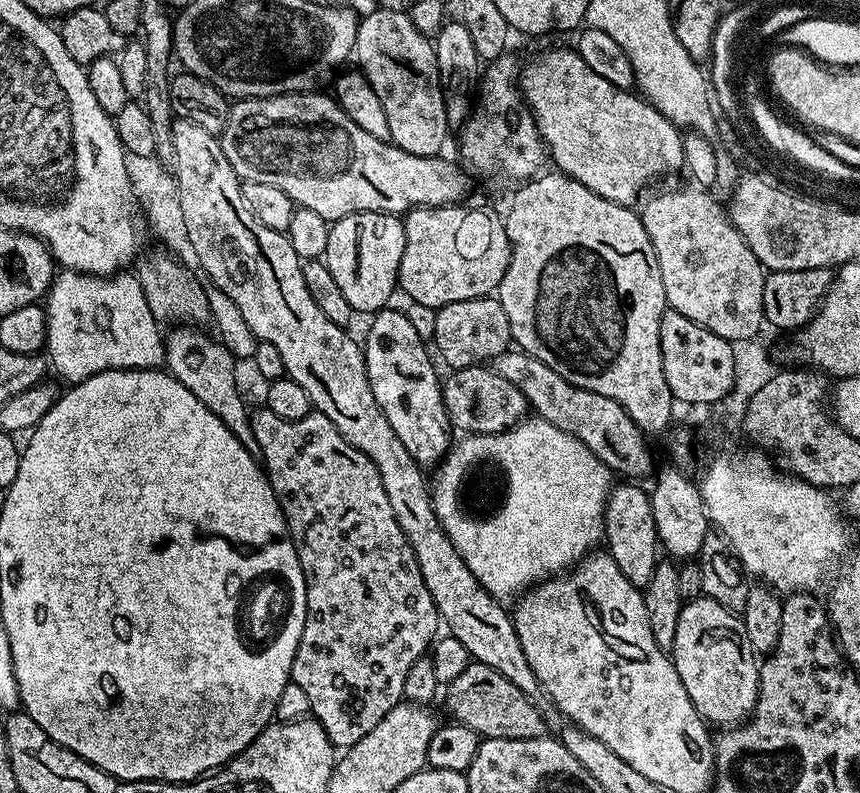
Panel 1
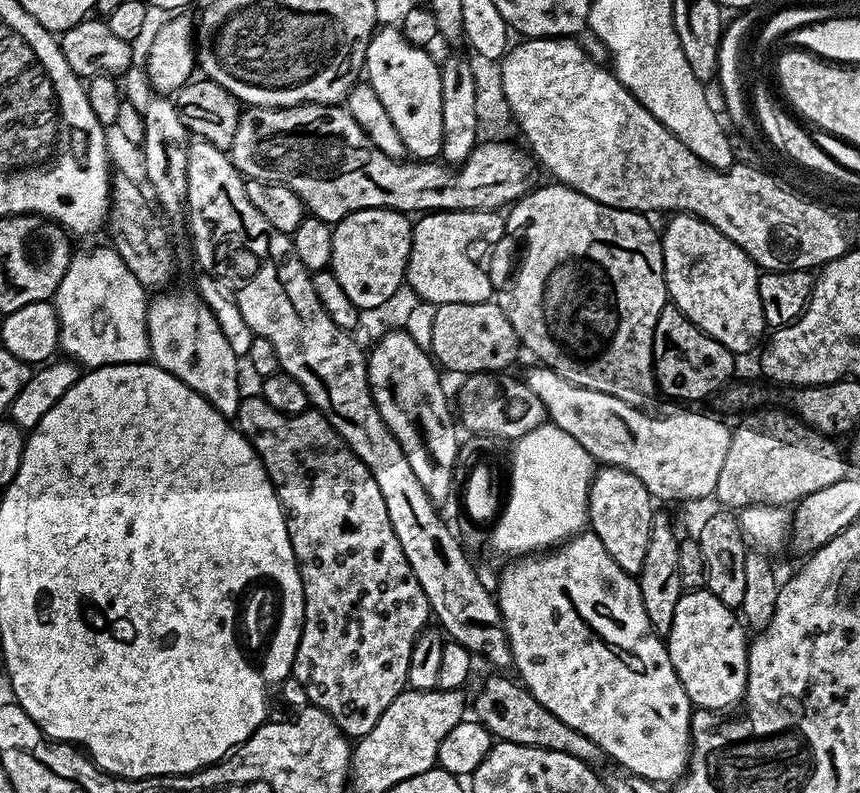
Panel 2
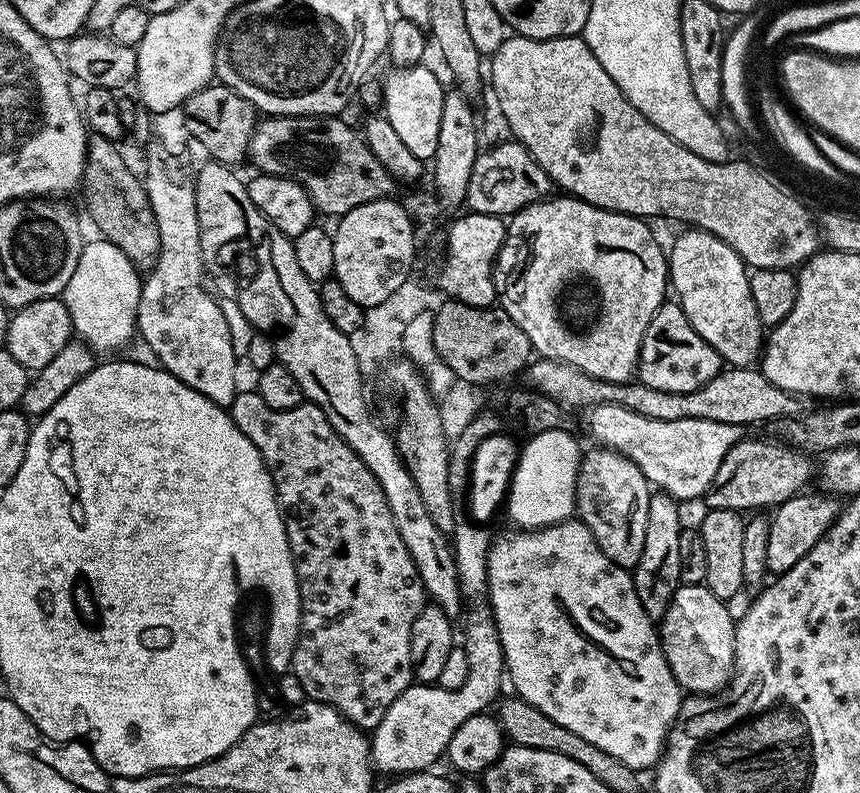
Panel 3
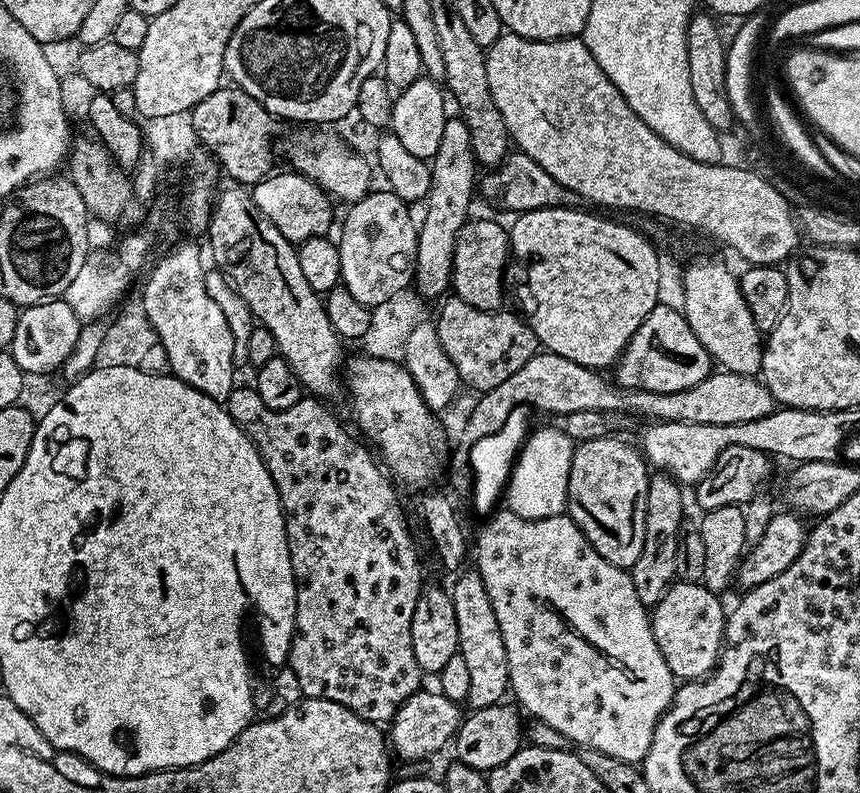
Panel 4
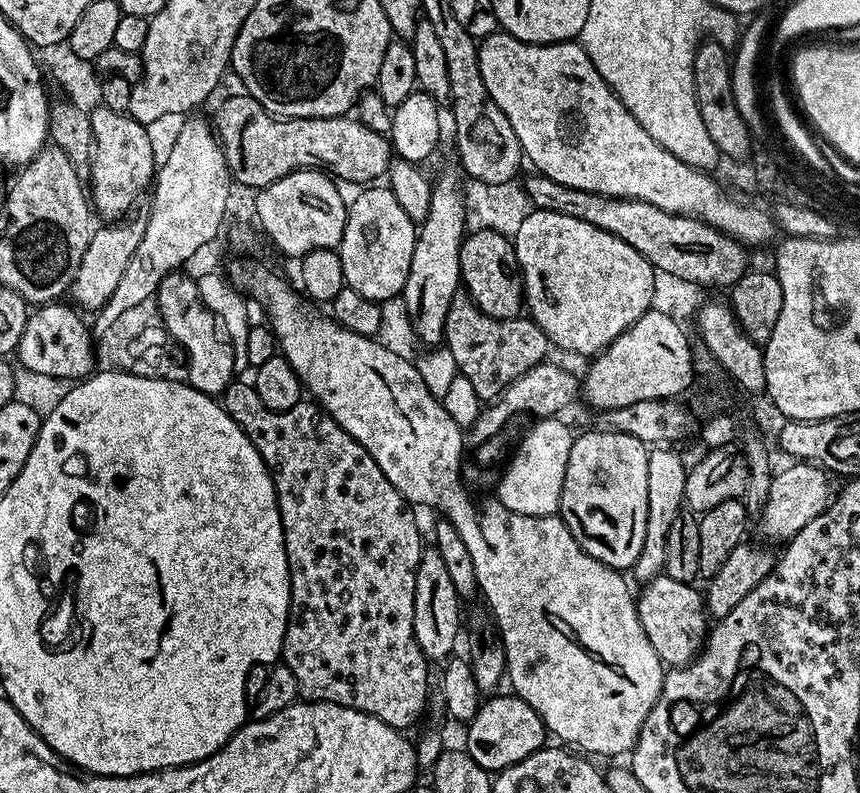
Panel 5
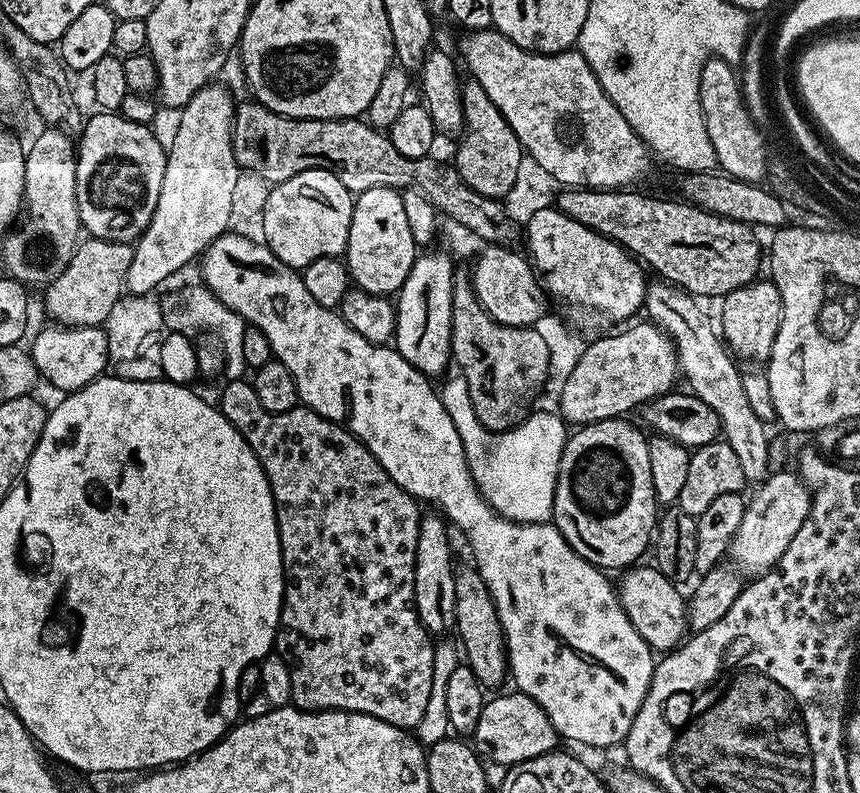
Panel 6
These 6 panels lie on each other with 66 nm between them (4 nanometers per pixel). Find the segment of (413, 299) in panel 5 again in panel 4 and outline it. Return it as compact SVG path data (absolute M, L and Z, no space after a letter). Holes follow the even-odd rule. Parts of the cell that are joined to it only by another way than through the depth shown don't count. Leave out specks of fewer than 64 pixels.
M449 118L446 126L442 126L442 139L438 146L438 154L432 156L430 167L432 169L432 181L426 201L428 209L424 212L424 221L422 219L419 221L416 233L416 271L414 273L414 288L424 298L440 295L440 297L443 297L449 291L452 282L452 251L456 245L458 234L470 219L468 207L472 204L472 192L474 196L474 189L478 184L476 155L470 146L470 130L466 130L464 120Z

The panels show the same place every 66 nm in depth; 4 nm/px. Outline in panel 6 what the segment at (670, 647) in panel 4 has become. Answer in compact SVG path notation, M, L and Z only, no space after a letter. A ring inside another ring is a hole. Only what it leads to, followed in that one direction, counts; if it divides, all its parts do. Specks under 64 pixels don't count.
M632 566L623 573L624 576L621 580L618 580L618 591L620 593L620 601L622 602L622 610L626 610L626 618L630 618L630 622L634 622L634 630L638 630L638 634L642 634L642 638L647 642L648 647L652 649L653 653L656 654L667 654L672 651L674 648L679 648L682 641L685 639L686 633L689 631L688 627L688 613L686 611L686 600L682 595L680 597L681 590L675 583L672 583L666 579L659 569L655 566L649 566L649 568L640 568L641 566Z

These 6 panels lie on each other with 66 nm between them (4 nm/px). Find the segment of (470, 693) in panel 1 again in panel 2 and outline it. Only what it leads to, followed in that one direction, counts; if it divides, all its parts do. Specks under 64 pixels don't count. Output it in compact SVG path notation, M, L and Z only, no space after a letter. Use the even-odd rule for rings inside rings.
M504 674L492 675L496 676L486 677L481 682L476 697L473 700L471 697L470 708L471 711L472 708L476 711L473 712L475 719L482 726L486 726L488 733L497 741L505 740L522 746L570 754L589 766L596 766L599 760L605 759L604 751L594 742L590 742L586 734L578 734L574 726L566 726L562 718L554 718L554 714L550 714L550 710L546 710L546 706L542 706L542 702L538 702L538 698L534 698L534 694L530 694L523 684L515 679L507 680L504 677L507 675Z

